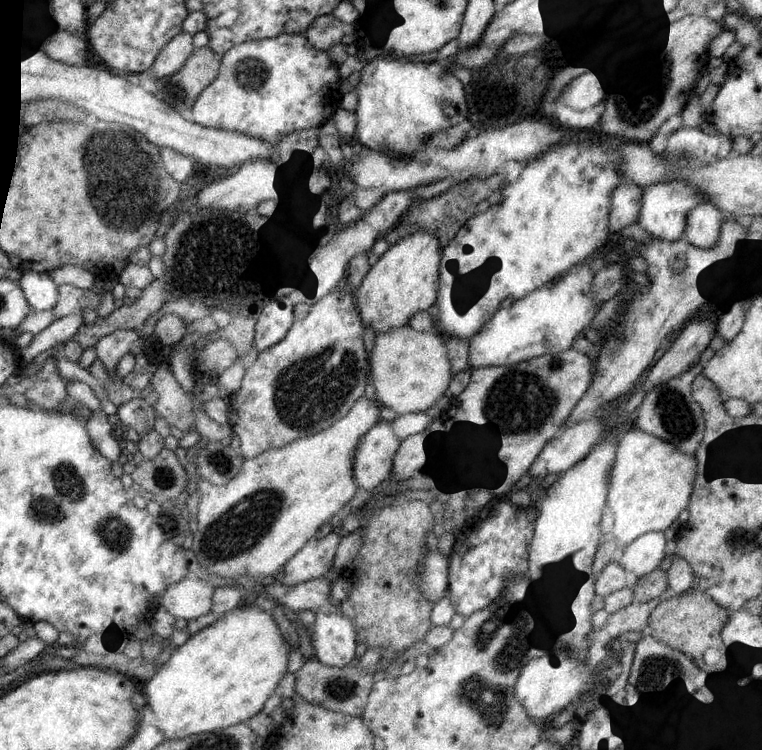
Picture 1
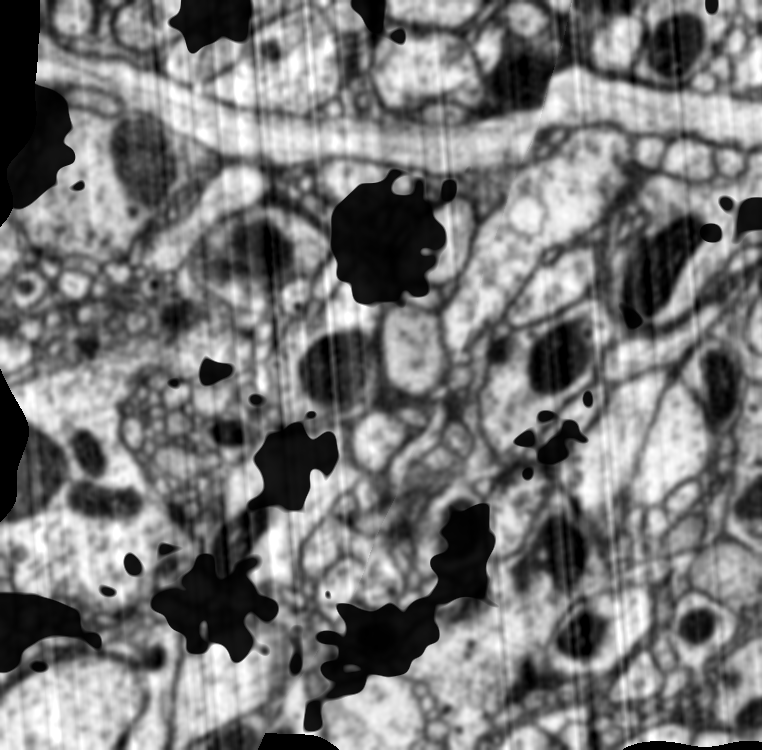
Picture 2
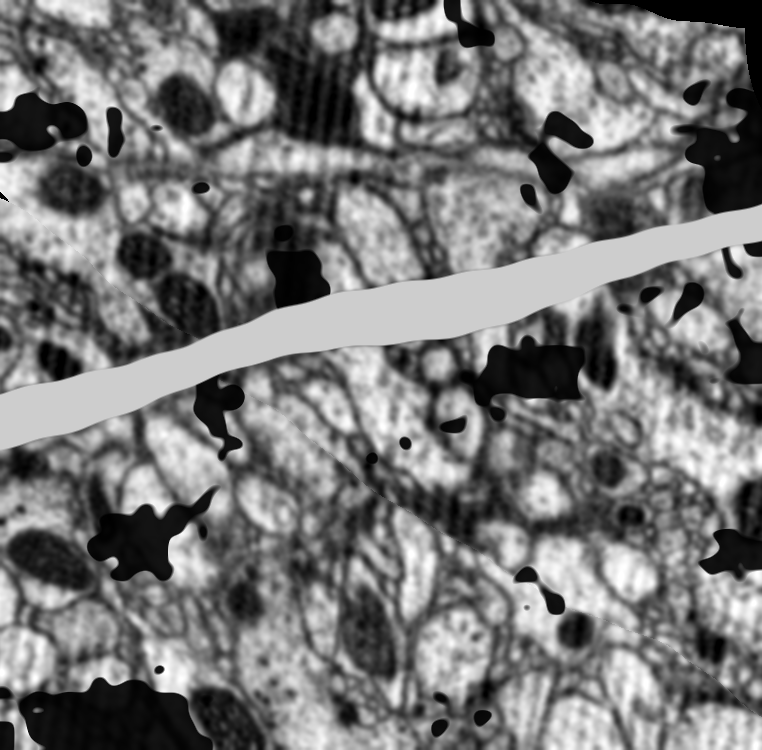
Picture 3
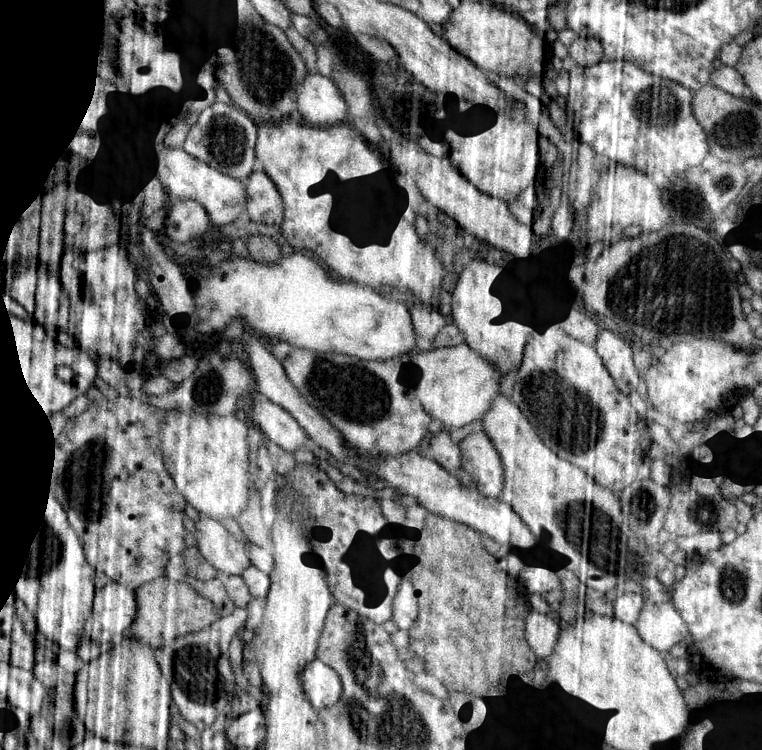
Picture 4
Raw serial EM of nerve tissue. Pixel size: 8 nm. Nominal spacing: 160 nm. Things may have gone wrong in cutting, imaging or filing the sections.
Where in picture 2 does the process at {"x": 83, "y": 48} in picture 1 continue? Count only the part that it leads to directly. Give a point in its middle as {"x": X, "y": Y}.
{"x": 75, "y": 16}

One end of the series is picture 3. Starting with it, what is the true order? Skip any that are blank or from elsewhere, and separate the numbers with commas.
3, 2, 1, 4

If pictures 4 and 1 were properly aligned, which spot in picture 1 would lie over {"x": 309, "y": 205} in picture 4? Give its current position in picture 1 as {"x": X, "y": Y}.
{"x": 590, "y": 210}

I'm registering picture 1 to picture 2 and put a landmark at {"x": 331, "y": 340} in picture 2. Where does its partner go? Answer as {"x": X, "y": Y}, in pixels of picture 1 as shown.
{"x": 306, "y": 355}

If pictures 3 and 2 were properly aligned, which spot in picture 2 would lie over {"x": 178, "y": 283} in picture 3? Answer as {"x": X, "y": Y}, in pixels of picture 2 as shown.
{"x": 672, "y": 230}

